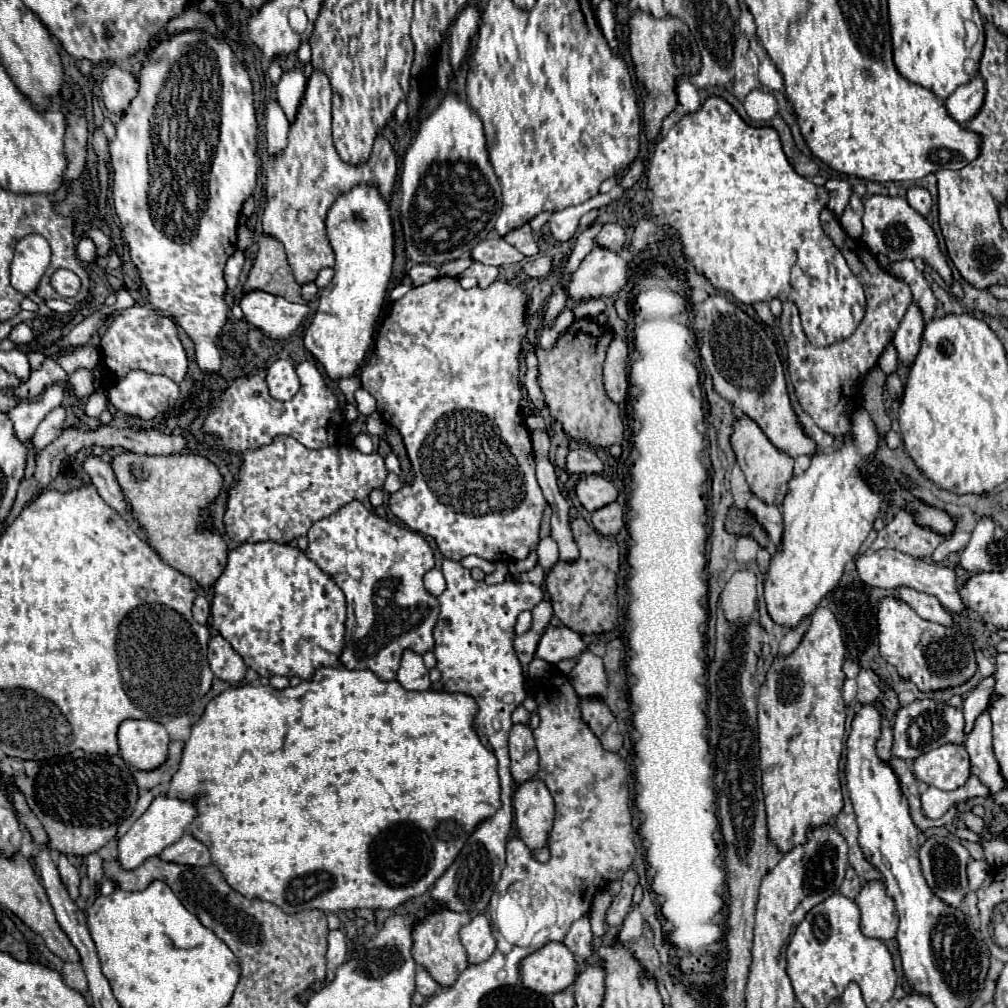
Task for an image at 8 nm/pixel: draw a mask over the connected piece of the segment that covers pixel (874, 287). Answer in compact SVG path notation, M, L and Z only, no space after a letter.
M824 210L820 214L820 220L822 220L824 232L840 250L852 274L864 286L866 314L850 338L840 340L826 348L816 348L810 344L810 340L806 338L802 330L800 314L794 302L784 302L780 324L782 324L782 332L788 344L788 370L790 370L790 378L794 382L800 406L804 408L804 412L812 416L812 420L824 432L834 434L834 436L848 436L850 434L850 410L862 404L862 398L858 392L858 378L862 378L878 362L878 356L884 352L886 344L892 340L906 308L912 302L912 292L906 282L898 280L896 276L888 274L884 268L880 268L878 260L866 248L866 244L850 238L842 230L838 218L830 210Z

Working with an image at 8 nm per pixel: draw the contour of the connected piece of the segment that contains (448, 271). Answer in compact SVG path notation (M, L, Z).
M458 258L440 266L440 276L458 276L472 264L472 258Z

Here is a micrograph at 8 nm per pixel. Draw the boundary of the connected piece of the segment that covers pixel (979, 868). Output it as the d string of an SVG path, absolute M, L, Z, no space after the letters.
M972 860L968 864L968 880L970 880L968 888L972 892L976 892L982 886L982 882L986 880L986 876L988 876L988 864L984 860Z

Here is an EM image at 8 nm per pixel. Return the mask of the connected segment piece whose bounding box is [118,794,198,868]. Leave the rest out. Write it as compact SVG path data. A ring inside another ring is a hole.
M158 794L148 810L132 824L132 828L118 840L118 860L122 860L124 868L138 868L146 858L158 856L166 846L178 842L192 824L196 816L196 804L194 800L180 800L168 794Z

